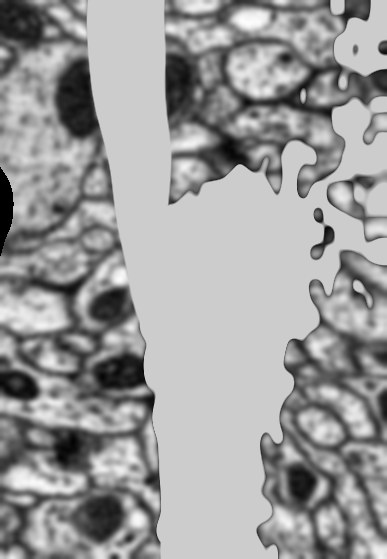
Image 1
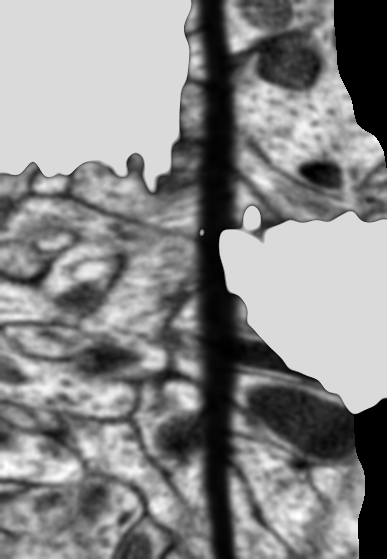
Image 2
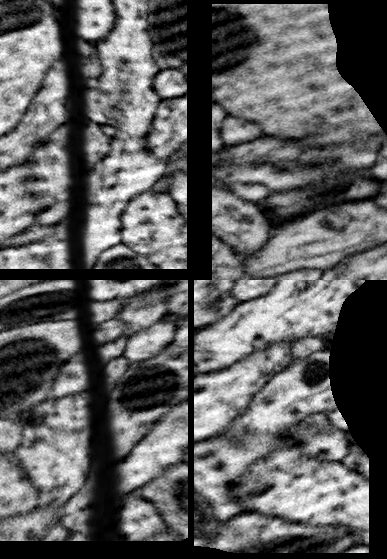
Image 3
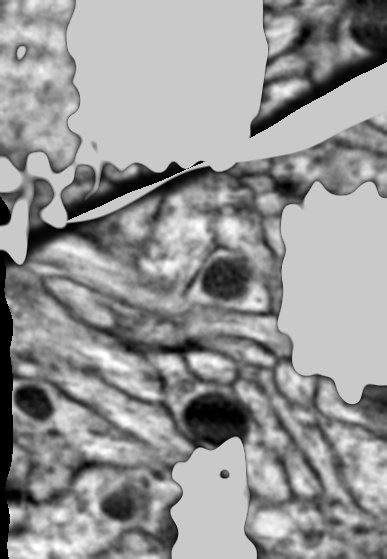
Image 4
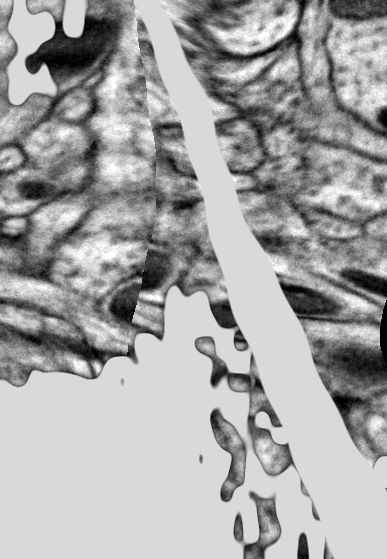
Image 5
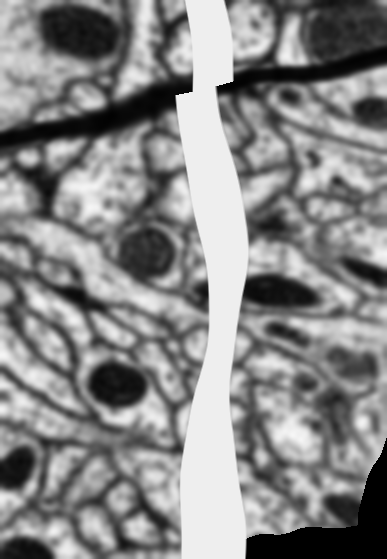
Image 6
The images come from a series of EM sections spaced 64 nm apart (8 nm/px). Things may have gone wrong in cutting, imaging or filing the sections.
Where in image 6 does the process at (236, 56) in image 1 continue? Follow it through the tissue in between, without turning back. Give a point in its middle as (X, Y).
(240, 30)

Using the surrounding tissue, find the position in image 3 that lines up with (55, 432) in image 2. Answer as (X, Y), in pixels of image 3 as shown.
(270, 372)

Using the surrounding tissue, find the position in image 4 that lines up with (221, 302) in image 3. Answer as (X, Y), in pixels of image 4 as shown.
(126, 333)

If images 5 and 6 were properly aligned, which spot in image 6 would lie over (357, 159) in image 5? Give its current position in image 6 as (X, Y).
(339, 144)

